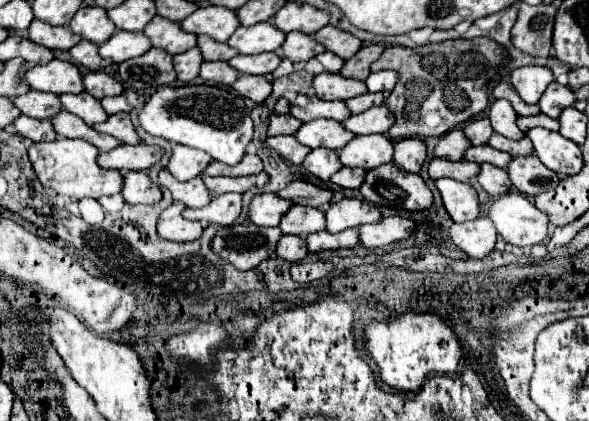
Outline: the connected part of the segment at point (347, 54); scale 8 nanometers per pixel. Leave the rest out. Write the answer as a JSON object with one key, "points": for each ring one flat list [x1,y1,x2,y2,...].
{"points":[[332,25,322,27,322,29,316,31,312,37,314,37,318,43,322,43,328,51,336,53,336,55,342,57,342,59,350,59,350,57,362,47,362,41,360,41,360,39,356,39,354,35,350,35,350,33,346,33,346,31,340,31,340,29,332,27]]}

